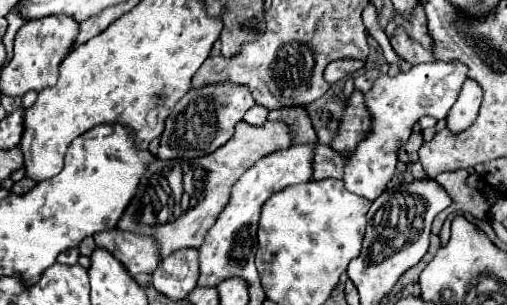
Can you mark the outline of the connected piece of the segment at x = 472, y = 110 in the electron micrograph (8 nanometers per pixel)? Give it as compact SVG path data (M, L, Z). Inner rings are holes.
M467 79L463 89L461 89L461 93L459 93L459 99L449 109L447 127L453 133L459 133L459 131L467 129L469 125L473 125L473 121L477 119L481 101L483 101L481 85L477 85L477 81L473 81L473 79Z

